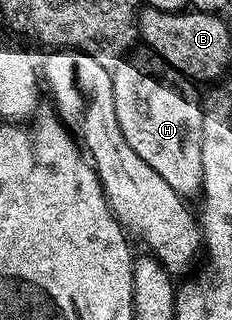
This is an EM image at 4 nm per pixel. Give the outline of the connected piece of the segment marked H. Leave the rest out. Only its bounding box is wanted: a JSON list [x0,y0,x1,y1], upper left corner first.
[112,56,203,195]

